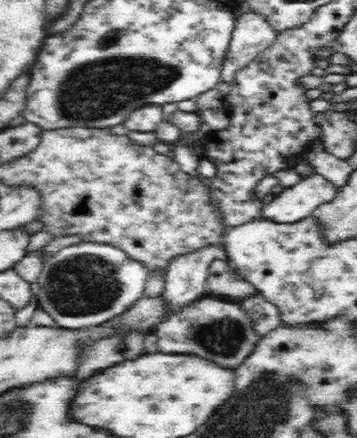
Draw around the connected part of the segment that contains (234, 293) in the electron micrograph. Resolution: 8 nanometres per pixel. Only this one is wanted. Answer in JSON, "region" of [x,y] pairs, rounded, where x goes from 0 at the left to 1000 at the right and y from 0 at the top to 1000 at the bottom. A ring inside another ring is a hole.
{"region":[[[616,582],[591,603],[585,603],[580,669],[627,678],[630,683],[681,685],[686,676],[714,671],[717,658],[686,635],[655,616],[655,605]]]}

